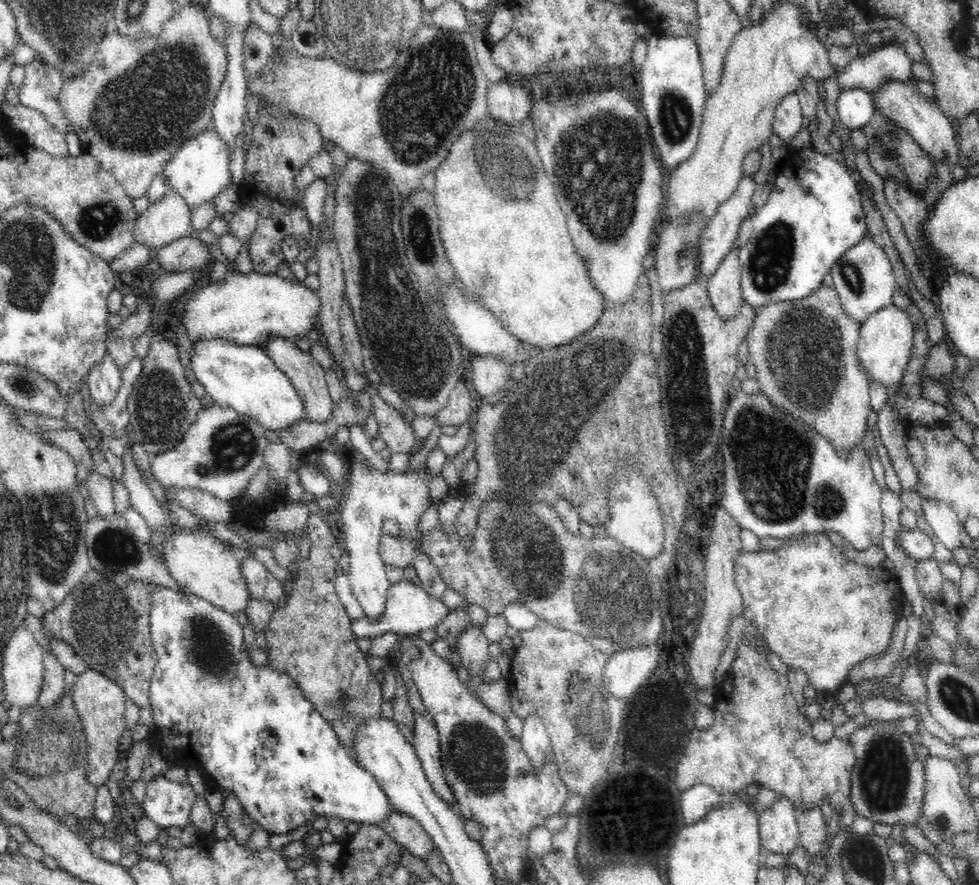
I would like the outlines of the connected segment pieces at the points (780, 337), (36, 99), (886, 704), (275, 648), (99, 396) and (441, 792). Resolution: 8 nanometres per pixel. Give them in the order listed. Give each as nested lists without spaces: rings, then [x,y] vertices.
[[[822,285],[806,298],[770,302],[756,309],[756,316],[745,338],[760,391],[770,398],[770,403],[810,425],[818,433],[826,434],[841,450],[850,450],[862,440],[871,412],[869,372],[857,353],[861,324],[842,308],[835,288]]]
[[[38,60],[26,64],[24,69],[25,79],[18,91],[19,104],[42,112],[48,122],[66,135],[67,122],[63,118],[62,110],[59,110],[56,99],[58,90],[65,81],[62,75]]]
[[[883,696],[868,698],[861,704],[861,708],[866,714],[866,718],[872,721],[894,722],[908,718],[908,716],[916,716],[918,718],[919,714],[912,706],[896,703],[896,701]]]
[[[321,513],[310,514],[306,530],[311,540],[309,555],[299,564],[297,576],[293,582],[290,595],[287,595],[283,606],[277,607],[272,613],[270,622],[265,626],[264,633],[268,640],[267,659],[272,668],[292,676],[298,682],[305,696],[314,708],[329,721],[330,726],[345,744],[349,757],[354,760],[354,751],[350,748],[351,737],[354,736],[355,725],[364,716],[381,716],[382,692],[375,673],[367,663],[367,653],[358,648],[358,636],[353,631],[353,620],[348,617],[342,602],[336,595],[334,579],[336,578],[337,560],[332,557],[330,548],[339,536],[330,521]]]
[[[106,350],[102,360],[90,368],[86,380],[94,403],[109,406],[116,399],[121,388],[121,380],[121,370],[114,362],[112,355]]]
[[[415,712],[412,715],[414,715],[412,733],[417,757],[421,760],[429,781],[436,788],[437,795],[444,798],[454,808],[454,793],[450,792],[450,787],[446,786],[442,766],[439,766],[439,740],[434,721],[430,716],[422,716]]]

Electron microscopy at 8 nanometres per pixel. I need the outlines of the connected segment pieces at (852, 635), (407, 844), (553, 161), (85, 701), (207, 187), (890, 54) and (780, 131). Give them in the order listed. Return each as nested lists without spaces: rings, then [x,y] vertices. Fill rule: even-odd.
[[[824,533],[804,534],[780,548],[760,548],[738,558],[736,564],[736,584],[745,605],[743,617],[757,629],[768,648],[780,655],[788,668],[806,672],[808,683],[817,692],[840,692],[845,685],[852,684],[851,670],[867,658],[883,657],[894,624],[902,618],[905,593],[896,573],[882,565],[872,567],[849,560]]]
[[[390,810],[378,826],[398,844],[418,858],[426,858],[435,846],[425,828],[414,818],[398,810]]]
[[[606,88],[606,90],[592,92],[592,94],[588,94],[588,96],[574,96],[574,98],[566,98],[566,100],[542,98],[542,100],[538,100],[531,108],[529,118],[533,122],[536,134],[535,145],[537,146],[541,163],[549,179],[553,181],[557,200],[566,215],[573,245],[577,248],[577,251],[580,252],[582,260],[585,260],[585,263],[588,264],[590,278],[597,284],[597,287],[601,289],[601,293],[605,296],[606,307],[626,300],[626,298],[634,292],[640,274],[642,274],[645,268],[643,261],[644,258],[646,258],[646,254],[654,250],[656,233],[652,234],[652,230],[654,230],[656,219],[663,220],[663,208],[666,201],[666,169],[661,161],[661,156],[659,156],[657,144],[654,142],[653,136],[651,135],[651,128],[649,120],[646,118],[645,111],[642,110],[641,106],[640,110],[638,110],[638,104],[636,104],[636,100],[630,98],[628,90],[624,90],[624,88]]]
[[[88,668],[76,678],[76,684],[71,689],[71,697],[78,711],[82,726],[85,729],[87,751],[89,755],[89,780],[94,784],[106,785],[118,754],[123,752],[120,748],[120,737],[126,728],[125,720],[127,697],[124,689],[108,676]]]
[[[207,125],[202,132],[192,136],[178,149],[169,163],[165,164],[163,176],[170,192],[182,193],[186,197],[186,203],[192,208],[213,200],[225,191],[232,182],[230,176],[230,160],[232,151],[229,141],[213,127]]]
[[[884,44],[864,56],[854,56],[853,60],[842,70],[838,70],[836,78],[840,91],[844,89],[862,89],[874,96],[890,81],[904,82],[911,74],[912,61],[909,59],[904,45]]]
[[[795,93],[787,94],[774,110],[773,132],[789,149],[791,141],[802,128],[802,119],[801,102]]]

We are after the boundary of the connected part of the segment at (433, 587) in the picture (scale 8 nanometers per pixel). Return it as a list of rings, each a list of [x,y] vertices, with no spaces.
[[[348,457],[348,461],[350,463],[348,482],[346,482],[340,506],[337,506],[336,510],[340,510],[341,534],[344,534],[344,542],[346,542],[344,545],[346,573],[349,576],[353,594],[363,608],[364,622],[372,621],[384,612],[384,602],[386,602],[386,594],[390,585],[379,553],[380,540],[382,536],[386,536],[384,530],[386,522],[394,521],[402,527],[405,538],[414,540],[416,556],[414,556],[412,566],[419,579],[418,585],[430,596],[440,599],[447,588],[436,566],[422,552],[423,534],[419,530],[422,514],[433,503],[428,492],[427,476],[425,474],[409,476],[406,473],[394,474],[392,472],[381,474],[373,468],[366,468],[362,462],[356,462],[353,458]]]

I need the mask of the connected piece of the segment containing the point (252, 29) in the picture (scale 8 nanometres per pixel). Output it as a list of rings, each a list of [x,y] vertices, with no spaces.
[[[250,25],[245,32],[245,71],[246,76],[250,79],[252,76],[257,75],[266,64],[272,60],[276,48],[272,45],[271,36],[260,29],[259,26]]]

